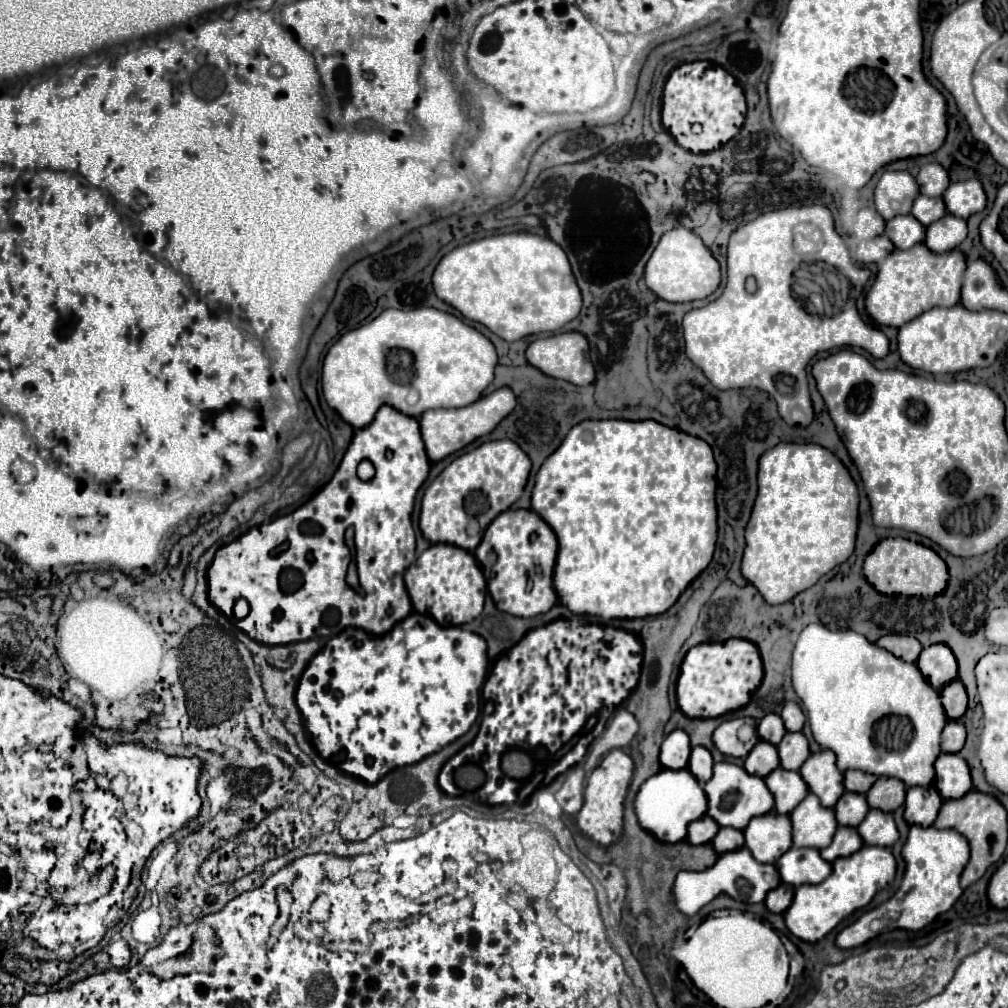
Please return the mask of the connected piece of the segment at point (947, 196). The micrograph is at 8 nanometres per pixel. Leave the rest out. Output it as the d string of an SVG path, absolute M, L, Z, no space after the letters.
M978 180L950 184L942 198L946 204L946 212L964 220L986 208L986 194Z

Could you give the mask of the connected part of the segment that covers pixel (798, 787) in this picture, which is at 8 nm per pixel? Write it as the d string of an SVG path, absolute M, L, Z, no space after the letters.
M776 768L774 772L770 772L764 778L764 782L768 784L768 790L774 794L776 814L790 814L796 808L796 804L800 804L808 794L808 786L804 784L802 776L784 768Z

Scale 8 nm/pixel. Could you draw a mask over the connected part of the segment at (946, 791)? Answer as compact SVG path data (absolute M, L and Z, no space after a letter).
M940 754L934 762L934 768L934 786L944 800L962 798L966 792L970 792L970 770L960 754Z

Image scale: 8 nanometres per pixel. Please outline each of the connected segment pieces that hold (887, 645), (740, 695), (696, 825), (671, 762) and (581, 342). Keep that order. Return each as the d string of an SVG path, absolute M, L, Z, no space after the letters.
M890 634L890 636L882 636L876 644L904 662L916 662L922 652L922 644L912 636Z
M740 638L724 644L698 644L688 650L676 682L676 700L688 718L718 718L744 708L764 676L758 648Z
M704 816L700 820L694 820L692 824L688 824L688 836L686 840L694 846L698 844L708 844L712 840L712 836L716 836L716 832L720 830L720 826L716 824L716 820Z
M674 730L666 736L660 750L660 764L670 770L684 770L690 758L690 740L684 730Z
M564 332L548 338L538 338L526 348L526 360L542 374L566 380L576 386L588 386L594 382L594 368L588 358L588 342L578 332Z

